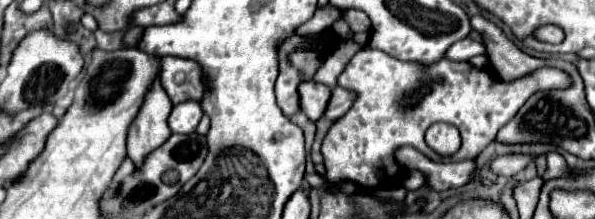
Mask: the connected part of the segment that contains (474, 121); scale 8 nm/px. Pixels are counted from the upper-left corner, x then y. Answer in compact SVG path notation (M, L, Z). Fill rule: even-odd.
M362 48L342 70L338 84L348 90L356 90L358 98L352 110L332 124L322 142L324 164L328 170L326 180L328 184L352 182L364 189L376 189L378 186L398 186L404 178L404 170L394 160L396 148L410 144L436 162L474 160L494 140L496 132L512 120L516 110L536 94L536 90L568 88L570 78L562 70L543 67L512 82L504 82L491 70L479 70L468 62L452 62L444 58L434 66L424 68L416 62L400 62L382 50ZM422 80L432 82L432 92L424 96L416 108L400 108L400 100L420 86ZM434 122L450 122L458 126L462 146L454 156L442 157L426 146L424 132Z

